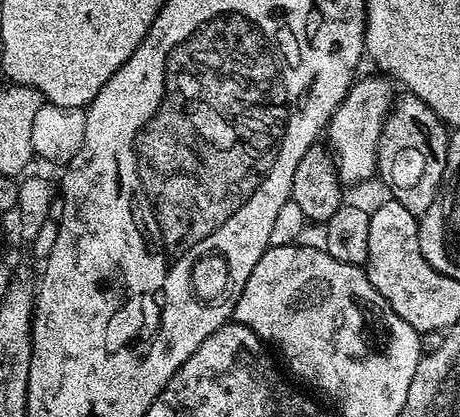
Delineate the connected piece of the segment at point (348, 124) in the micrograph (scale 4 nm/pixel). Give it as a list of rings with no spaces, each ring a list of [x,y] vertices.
[[[386,76],[363,77],[352,84],[347,97],[331,117],[331,123],[325,130],[325,137],[331,140],[329,152],[335,158],[335,169],[339,172],[340,182],[350,187],[358,181],[367,181],[377,173],[375,156],[383,130],[383,120],[393,104],[392,82]]]

